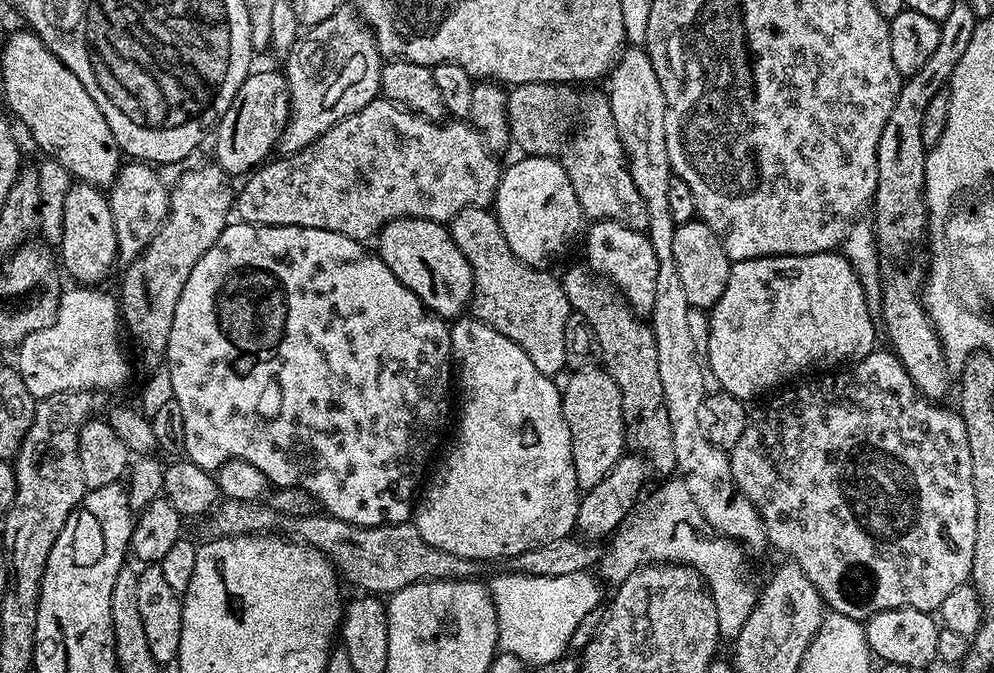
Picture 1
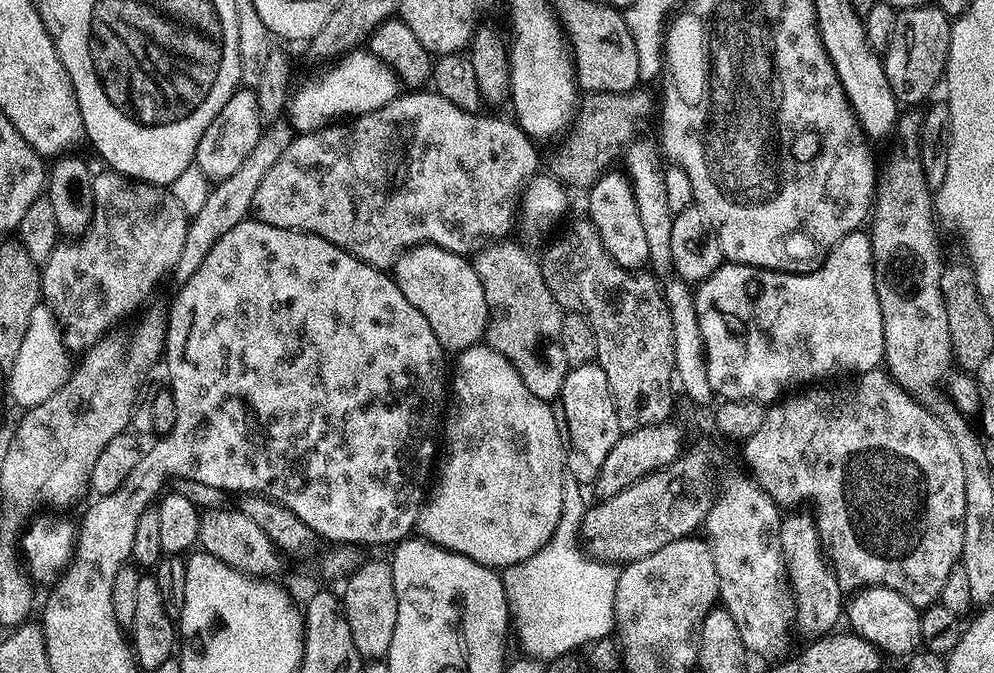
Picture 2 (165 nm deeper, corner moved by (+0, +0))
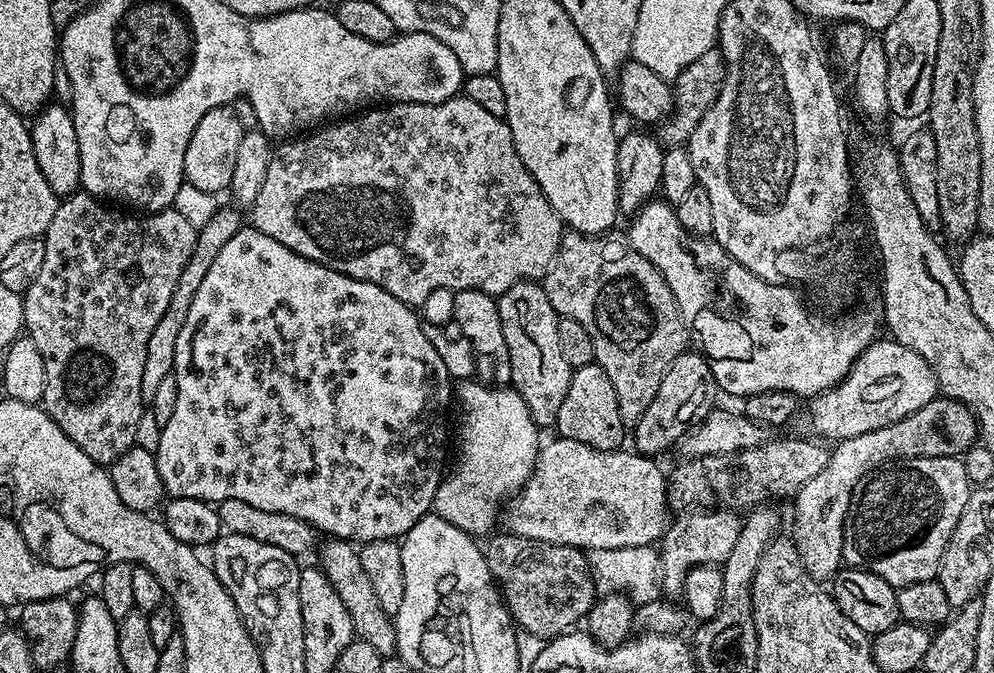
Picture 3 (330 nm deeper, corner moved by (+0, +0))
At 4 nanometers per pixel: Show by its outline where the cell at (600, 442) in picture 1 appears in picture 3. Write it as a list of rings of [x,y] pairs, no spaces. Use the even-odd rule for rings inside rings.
[[[593,362],[573,371],[570,390],[566,390],[554,428],[559,435],[574,438],[574,442],[582,442],[598,450],[616,450],[623,445],[620,443],[624,440],[626,426],[622,422],[622,414],[618,414],[618,394],[614,394],[614,385],[599,364]]]

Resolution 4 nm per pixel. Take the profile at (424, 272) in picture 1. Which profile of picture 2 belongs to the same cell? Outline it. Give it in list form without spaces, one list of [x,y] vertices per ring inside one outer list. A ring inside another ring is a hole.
[[[420,244],[398,258],[394,269],[398,290],[406,294],[410,306],[415,306],[430,322],[434,338],[445,353],[459,354],[485,339],[488,331],[488,303],[476,265],[467,255],[451,252],[433,244]]]

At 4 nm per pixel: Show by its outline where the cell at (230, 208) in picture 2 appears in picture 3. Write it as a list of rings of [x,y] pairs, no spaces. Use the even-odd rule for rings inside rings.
[[[236,206],[231,207],[217,207],[214,218],[210,218],[210,222],[206,222],[206,226],[198,229],[194,242],[194,254],[190,254],[190,262],[186,262],[182,274],[178,274],[178,286],[174,286],[174,294],[170,297],[170,306],[166,306],[166,314],[162,314],[162,318],[158,318],[158,326],[154,326],[154,330],[150,330],[150,342],[146,342],[146,366],[142,366],[142,394],[146,398],[151,398],[157,392],[162,378],[172,375],[174,345],[178,343],[178,333],[182,330],[182,322],[186,322],[186,314],[190,311],[190,302],[194,302],[194,294],[198,290],[198,286],[202,286],[202,278],[206,278],[210,266],[214,263],[214,258],[218,258],[218,254],[222,251],[222,246],[226,246],[226,242],[230,242],[230,238],[234,238],[234,234],[238,234],[238,230],[242,226],[241,209]]]

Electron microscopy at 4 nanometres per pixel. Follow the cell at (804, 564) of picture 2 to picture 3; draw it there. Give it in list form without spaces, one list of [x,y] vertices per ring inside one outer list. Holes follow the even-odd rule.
[[[937,398],[926,402],[926,406],[922,406],[922,410],[914,410],[914,414],[910,414],[890,426],[882,426],[882,430],[870,430],[866,434],[858,434],[849,440],[839,441],[831,449],[826,466],[822,466],[822,470],[818,474],[814,474],[814,478],[810,478],[794,494],[796,517],[792,520],[790,536],[796,542],[796,549],[802,558],[802,566],[806,566],[808,573],[817,582],[824,582],[824,579],[827,581],[829,578],[835,577],[836,573],[840,571],[844,559],[844,520],[848,517],[848,507],[852,501],[853,491],[860,485],[861,480],[877,466],[884,466],[897,460],[918,458],[919,456],[959,457],[977,443],[977,440],[978,425],[972,411],[956,400]]]

